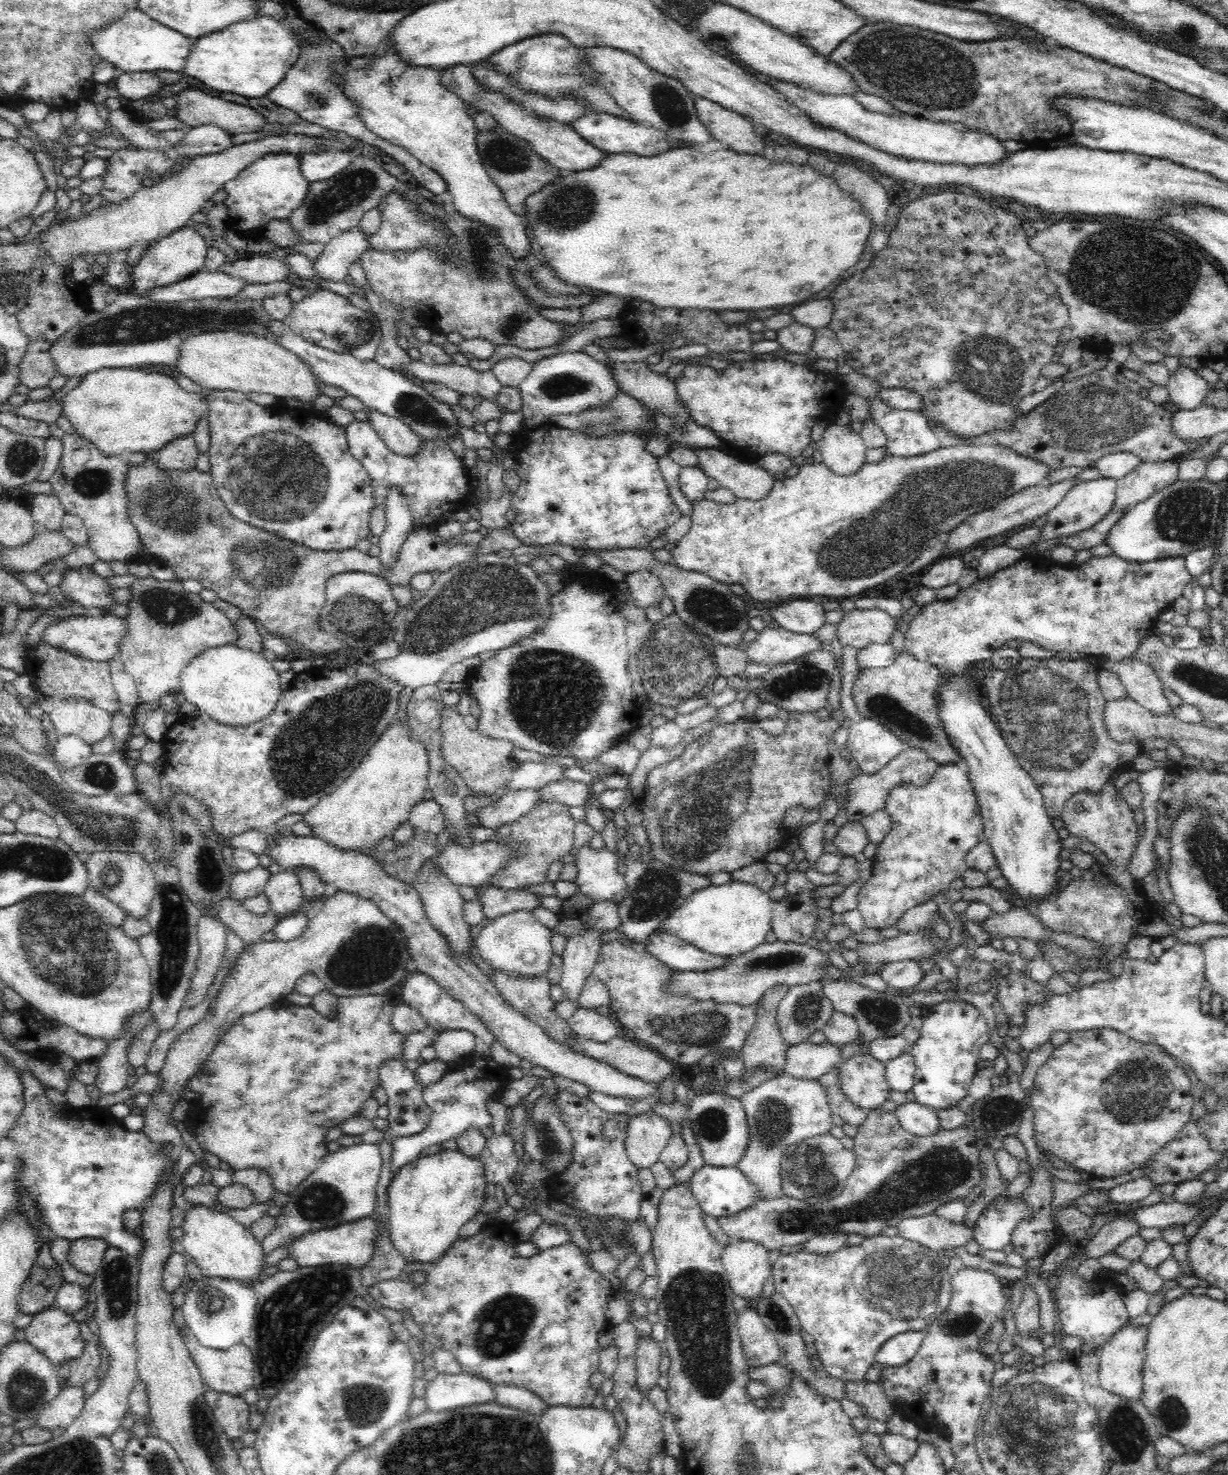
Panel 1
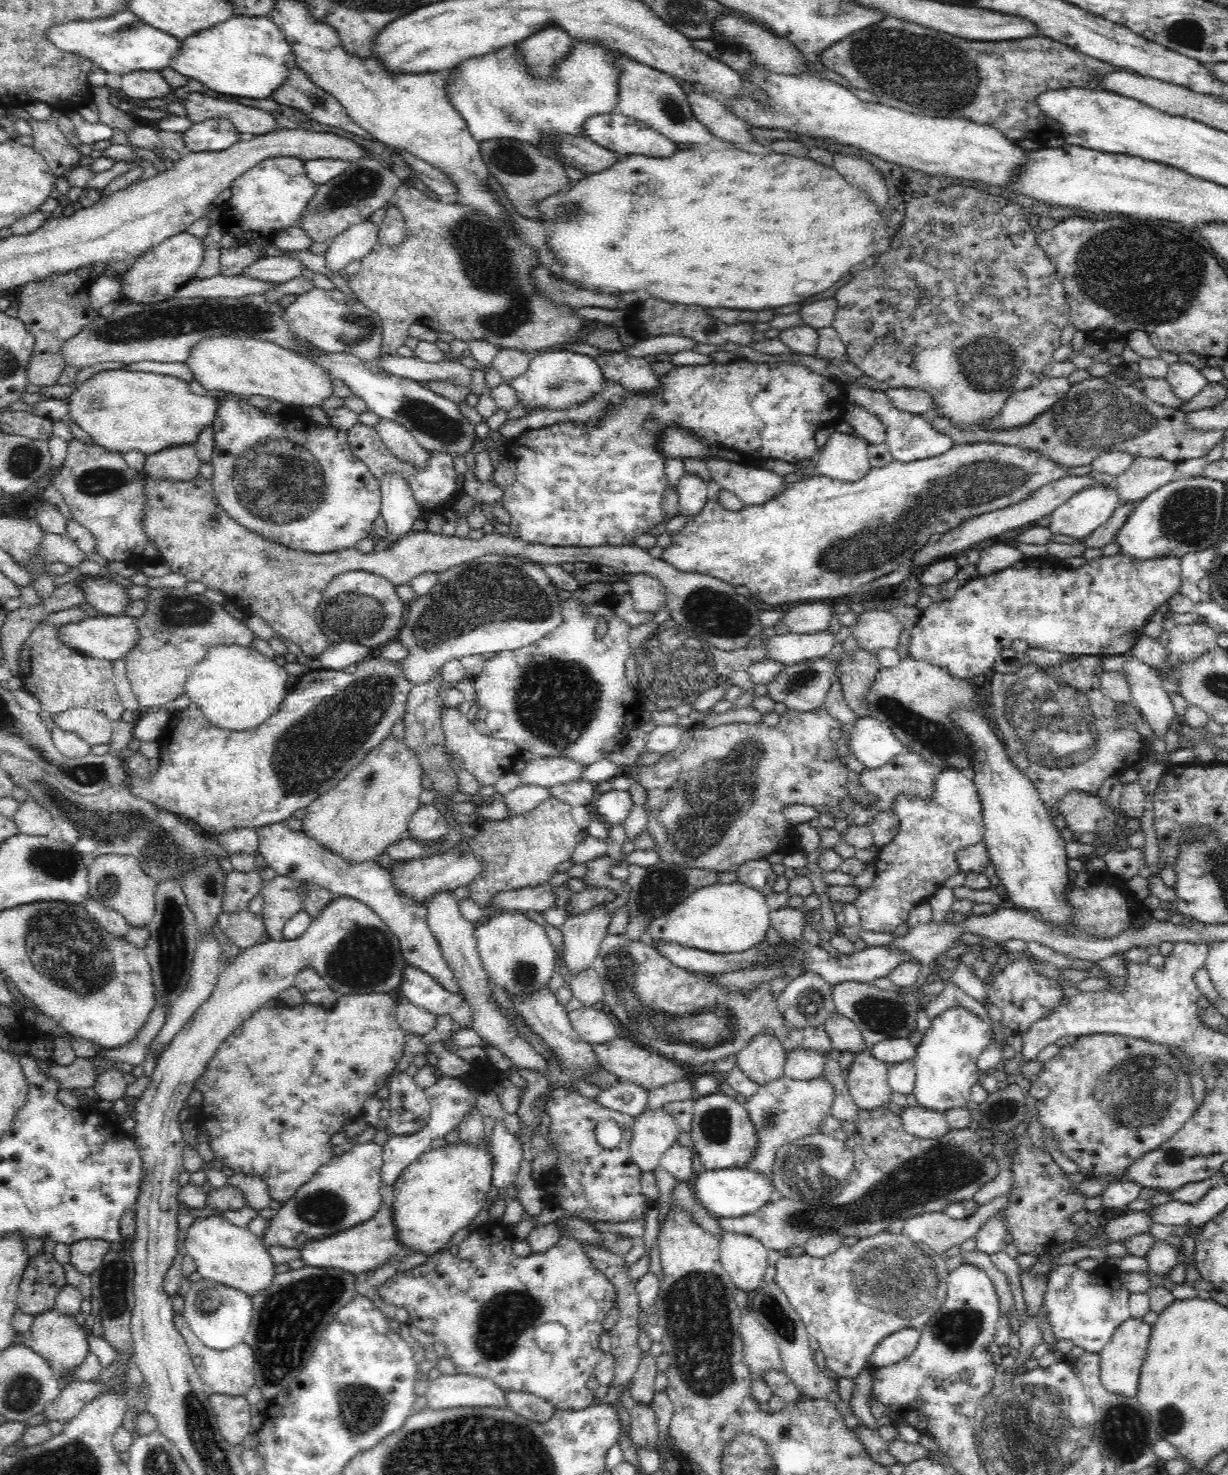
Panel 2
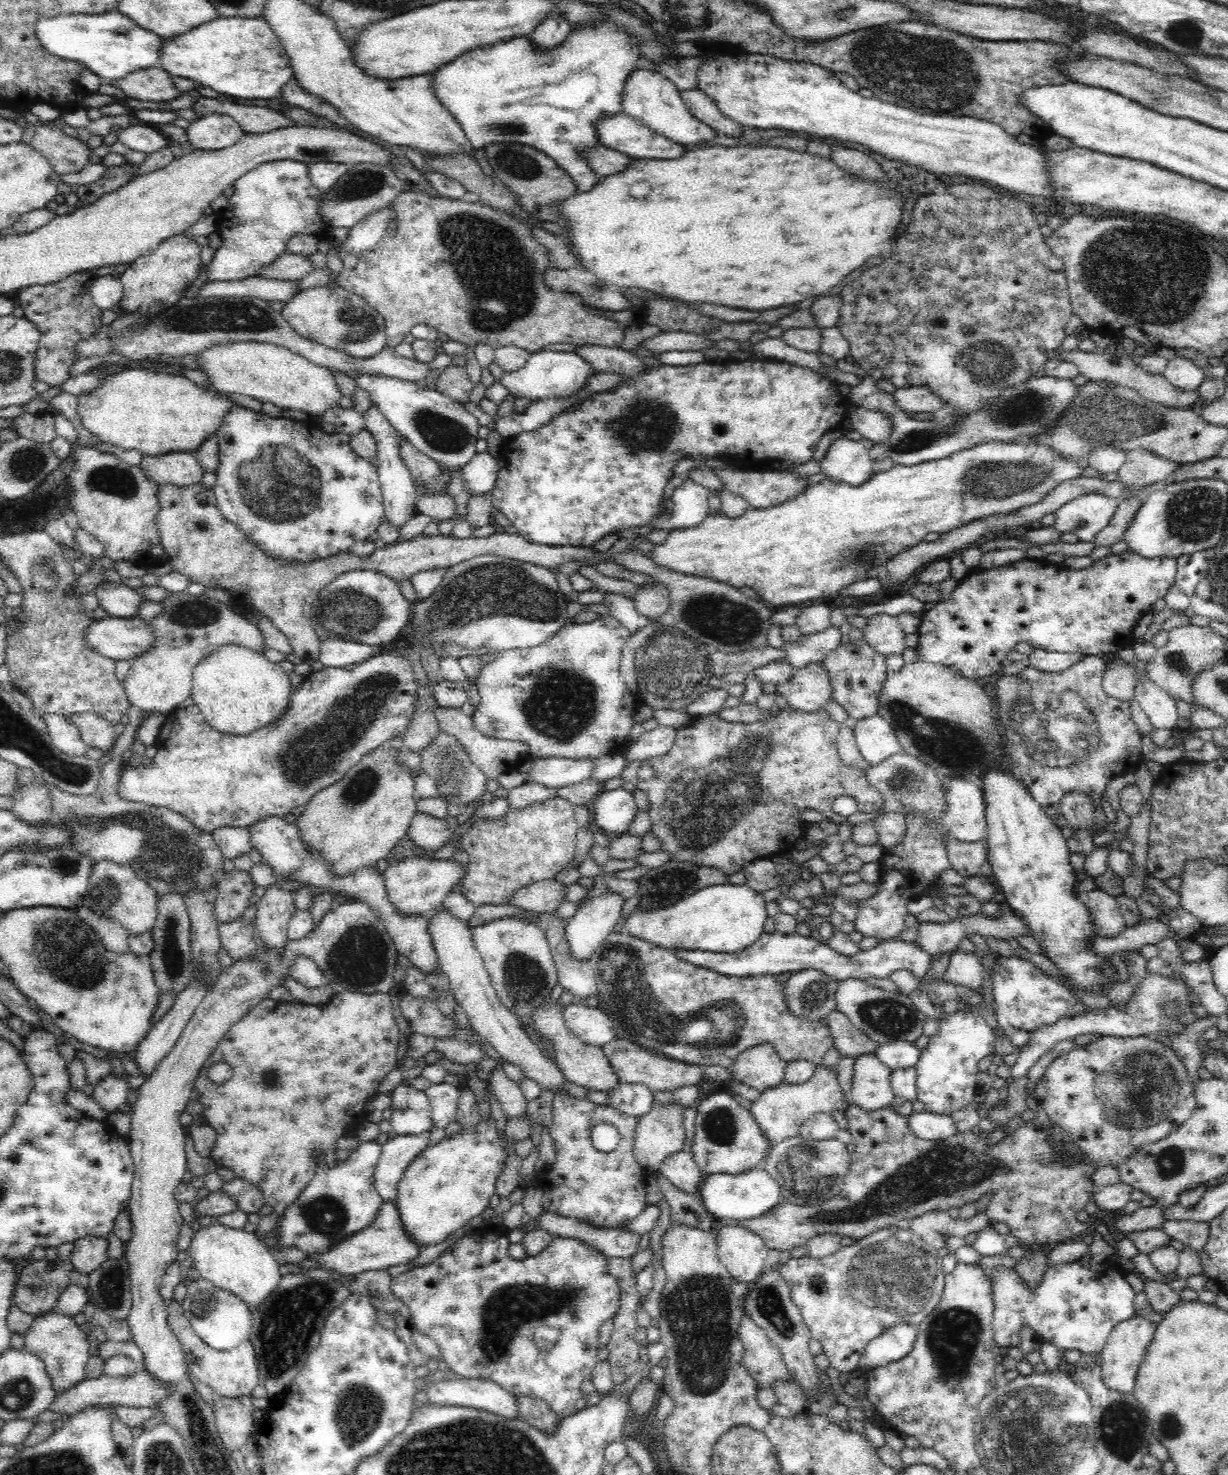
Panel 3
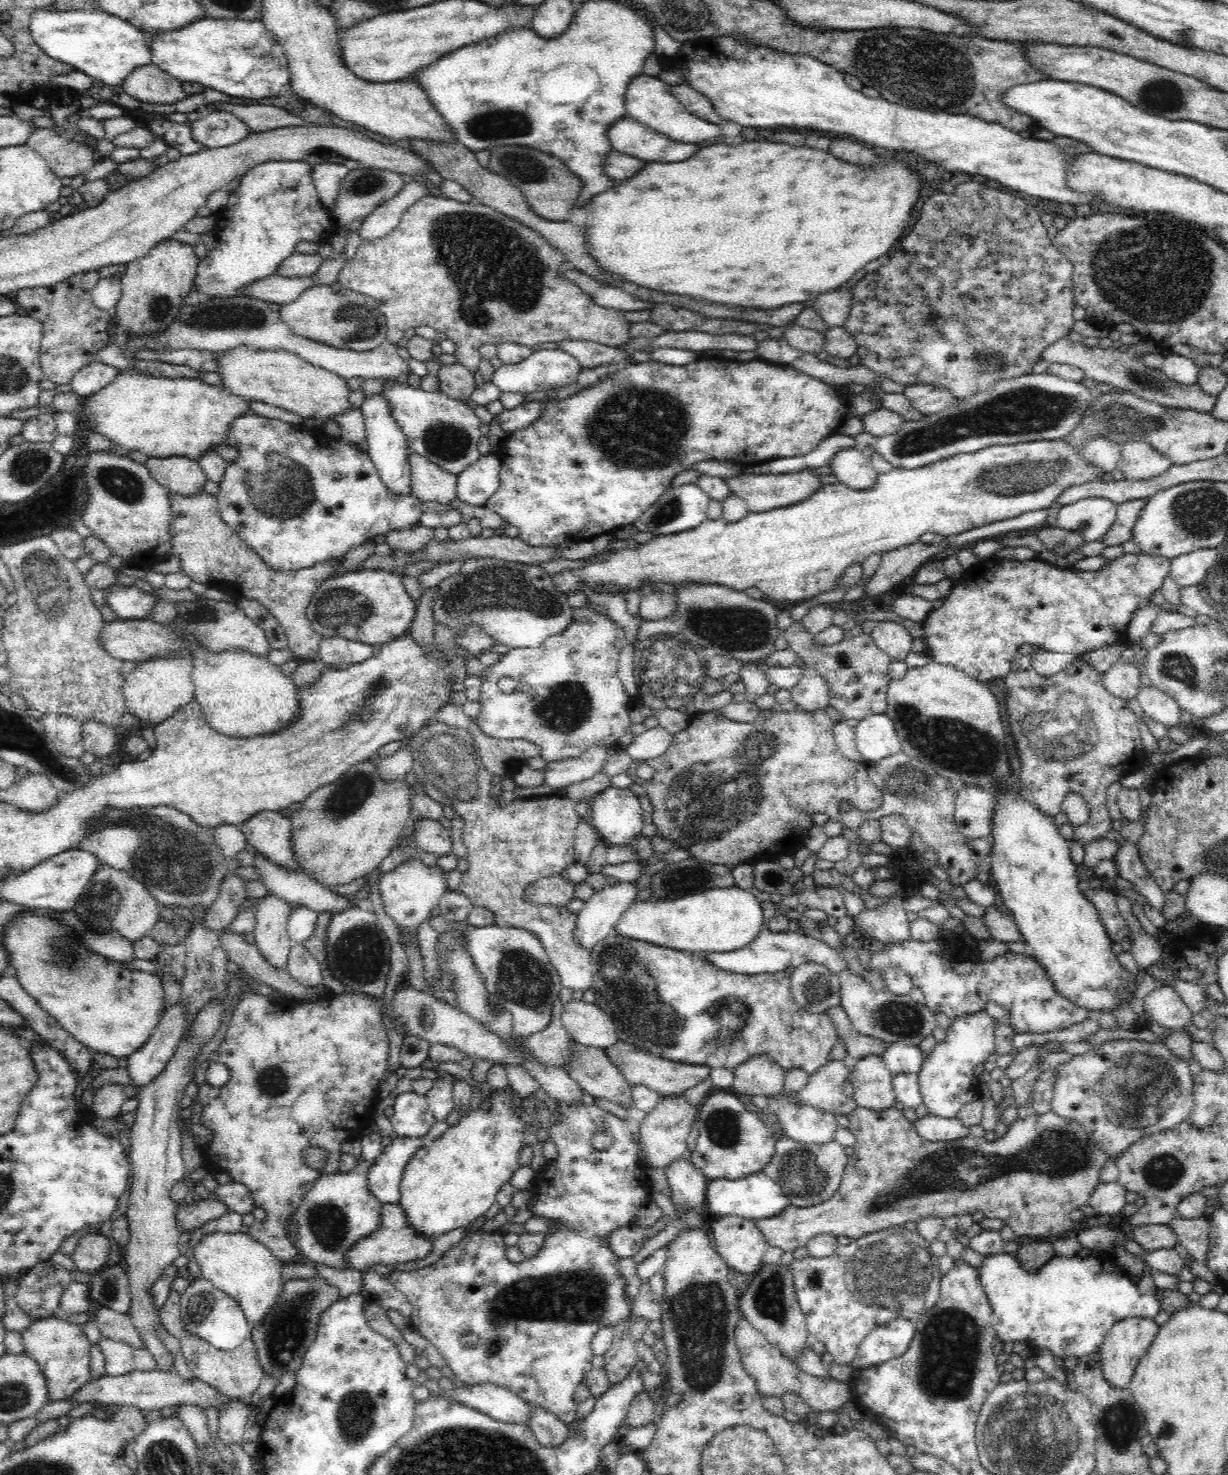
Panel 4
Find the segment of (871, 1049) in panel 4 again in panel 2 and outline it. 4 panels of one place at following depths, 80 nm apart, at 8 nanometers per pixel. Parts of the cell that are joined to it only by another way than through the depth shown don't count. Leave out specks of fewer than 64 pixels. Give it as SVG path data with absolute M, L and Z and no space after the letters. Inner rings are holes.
M834 1011L823 1024L824 1030L831 1042L831 1052L838 1055L842 1052L858 1054L868 1050L856 1023L838 1011Z

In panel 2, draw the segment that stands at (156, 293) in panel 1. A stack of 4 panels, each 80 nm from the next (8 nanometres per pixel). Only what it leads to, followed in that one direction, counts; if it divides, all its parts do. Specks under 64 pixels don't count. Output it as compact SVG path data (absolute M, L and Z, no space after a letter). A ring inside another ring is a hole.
M218 273L212 277L194 278L182 284L170 298L240 298L272 288L274 283L254 280L250 277L224 276Z

